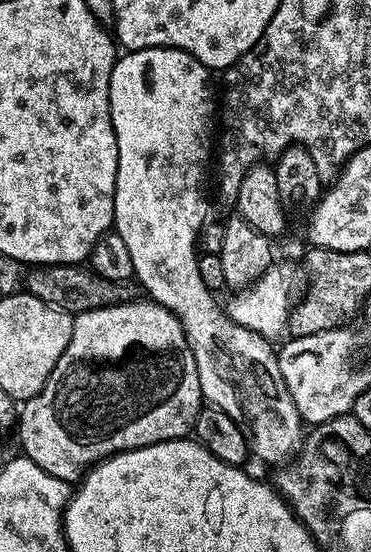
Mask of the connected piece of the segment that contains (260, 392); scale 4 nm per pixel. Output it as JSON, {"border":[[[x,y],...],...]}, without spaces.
{"border":[[[144,48],[118,55],[111,70],[109,87],[111,122],[119,150],[113,228],[131,253],[133,274],[143,292],[145,287],[144,295],[179,318],[191,354],[195,354],[202,397],[212,407],[226,412],[239,425],[254,457],[270,460],[273,466],[281,466],[296,455],[301,445],[303,421],[283,382],[277,352],[266,337],[239,327],[222,311],[220,313],[218,297],[210,288],[203,286],[203,278],[199,275],[198,236],[211,216],[209,200],[205,197],[205,171],[211,168],[209,139],[215,136],[214,121],[213,124],[209,121],[213,104],[215,112],[215,96],[213,100],[209,76],[210,69],[178,48]]]}

